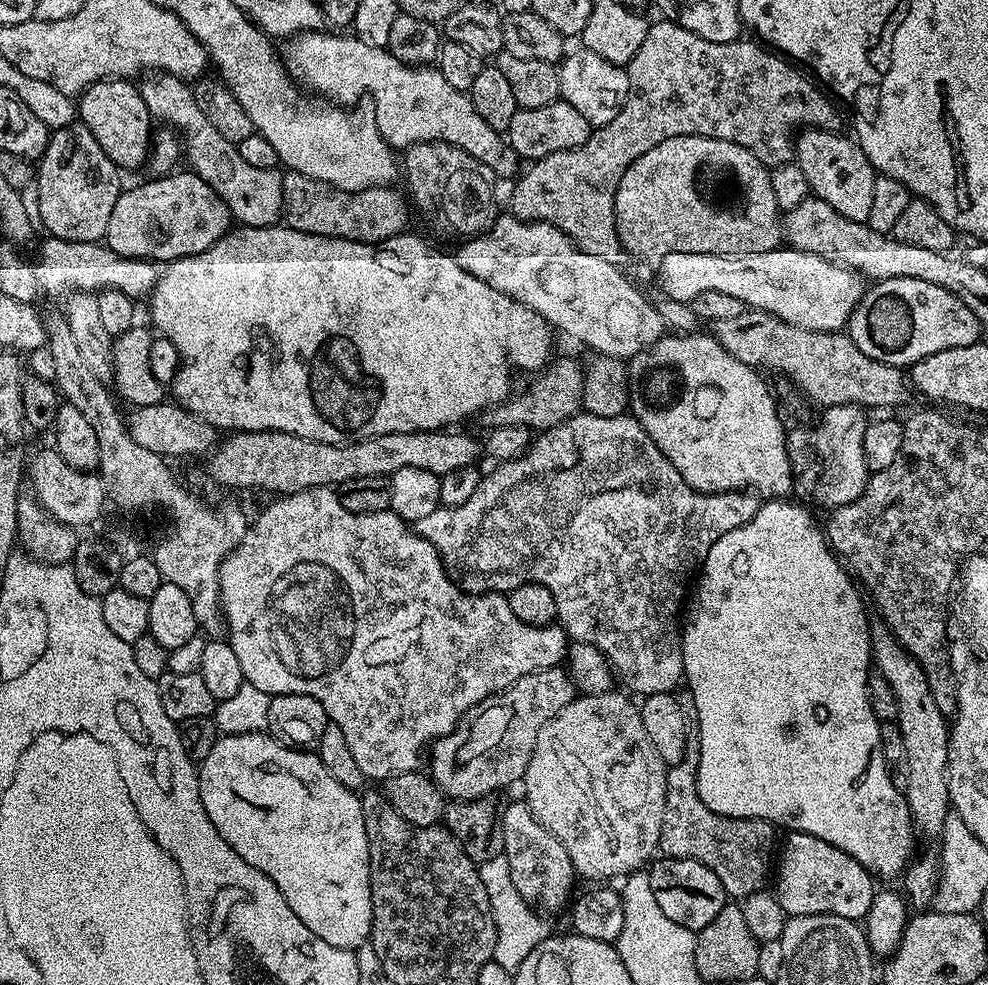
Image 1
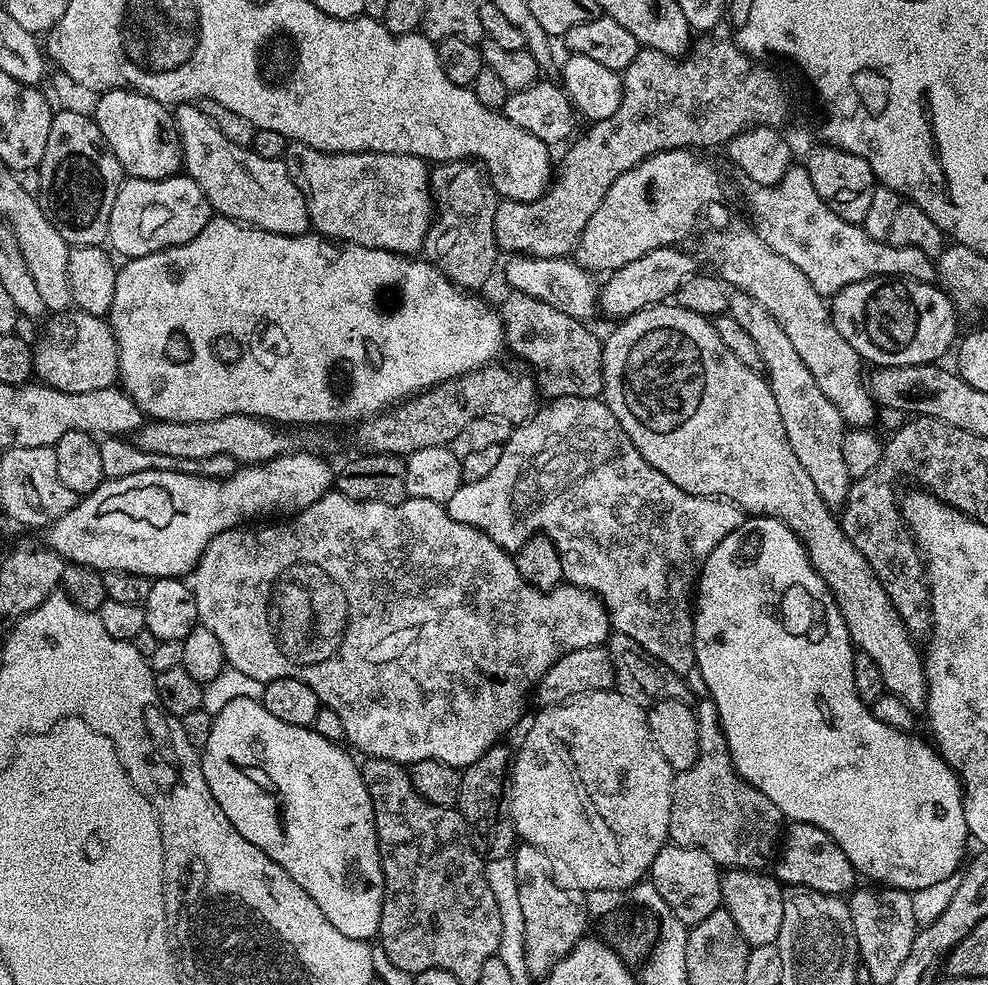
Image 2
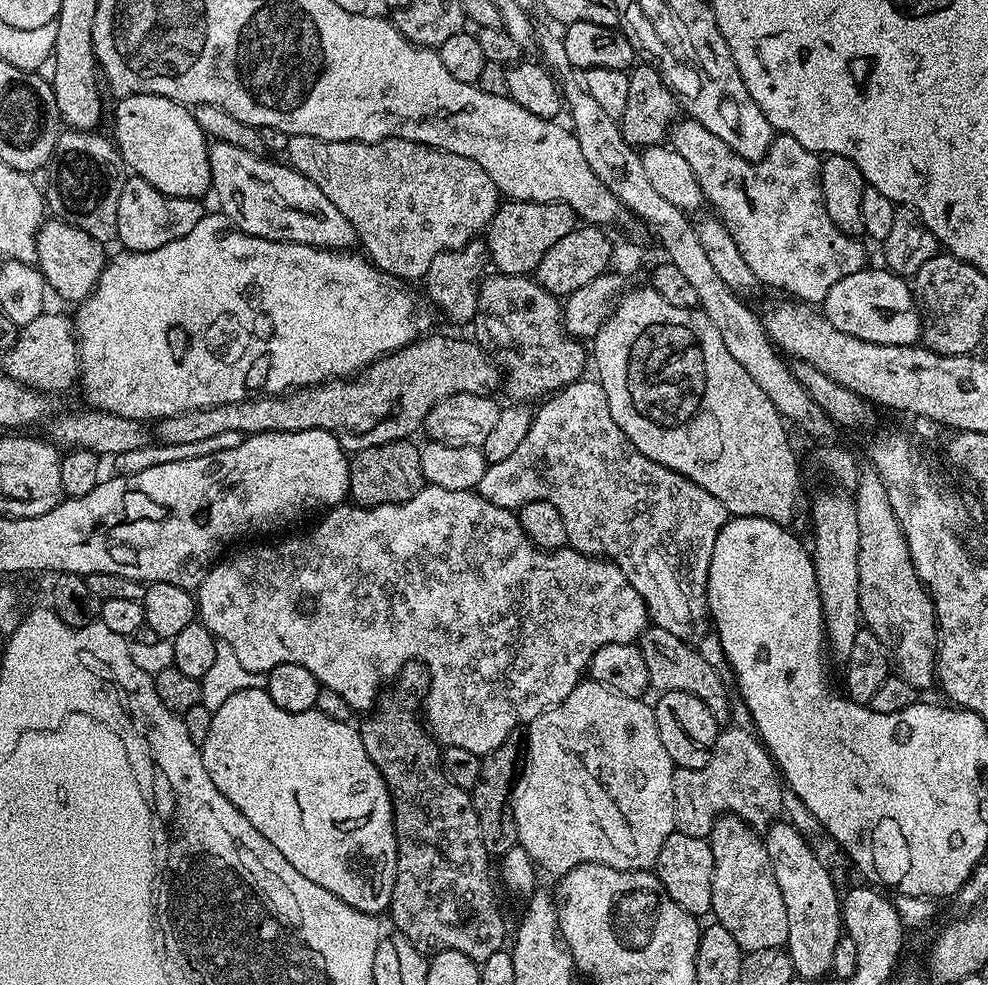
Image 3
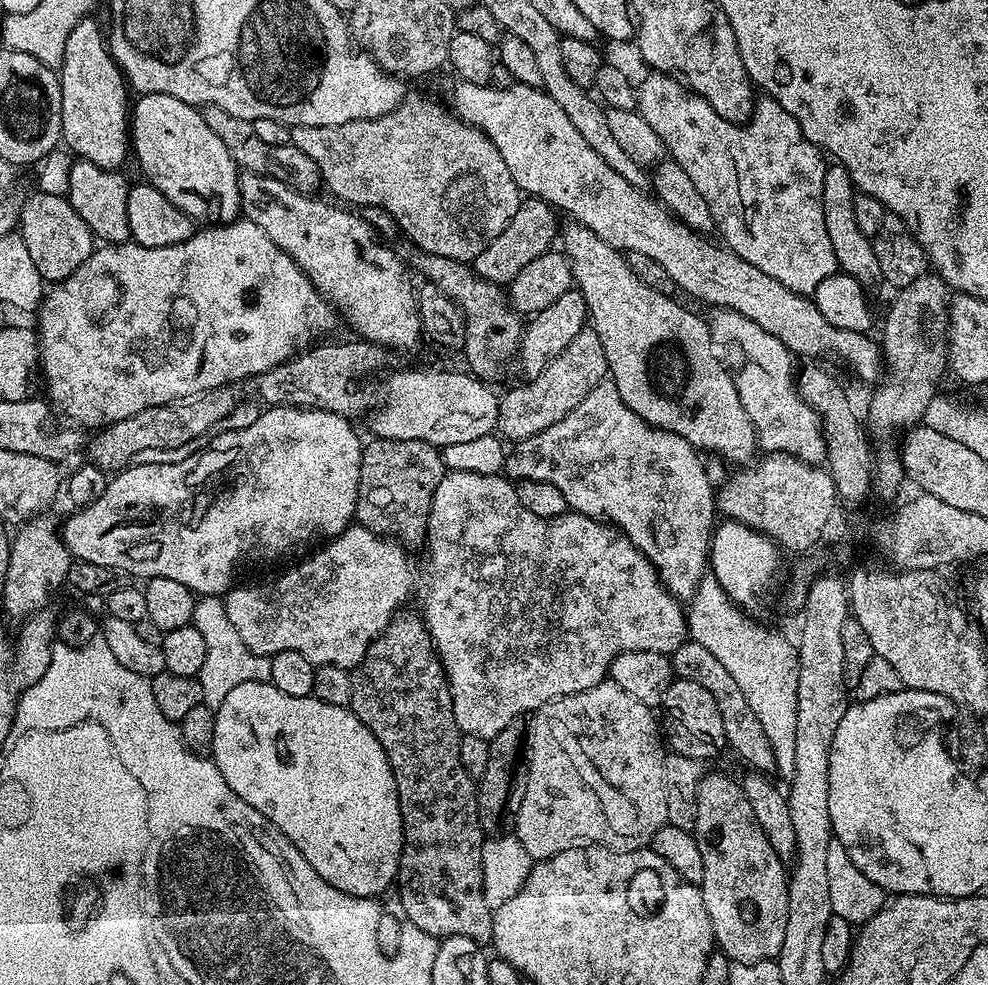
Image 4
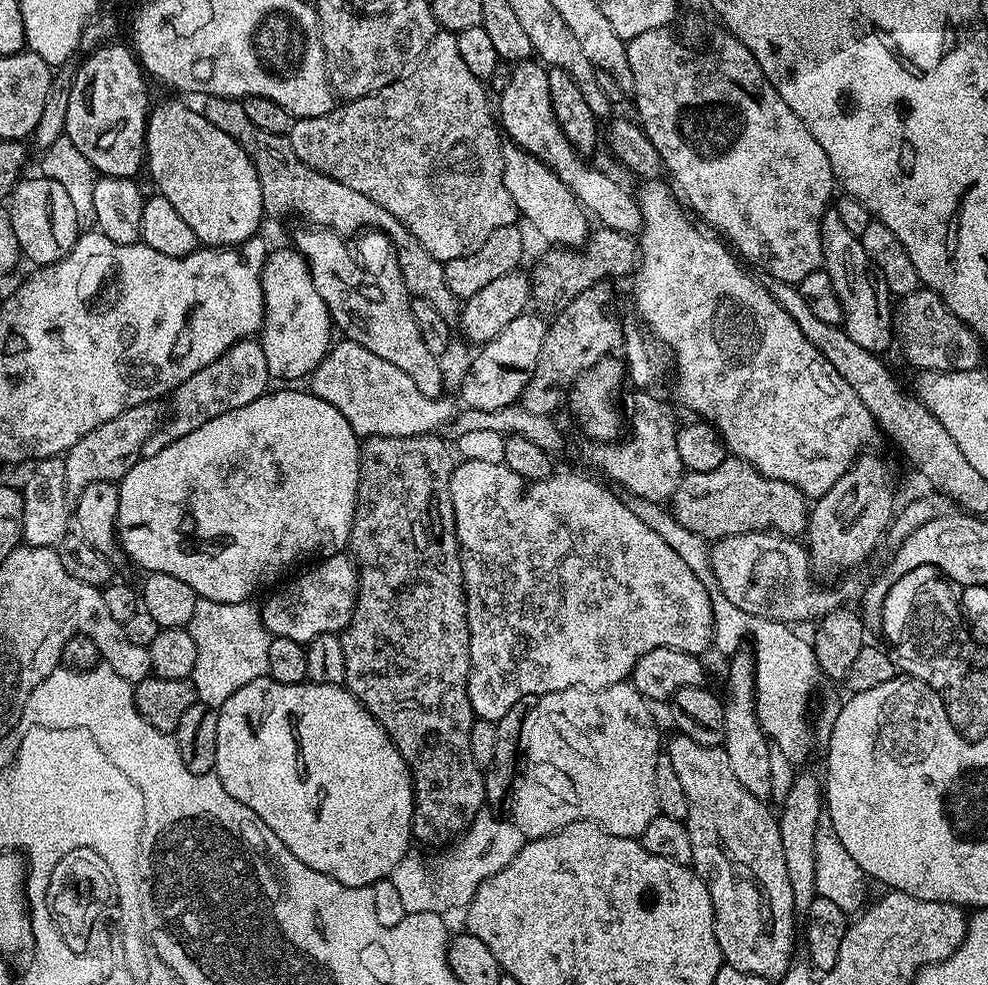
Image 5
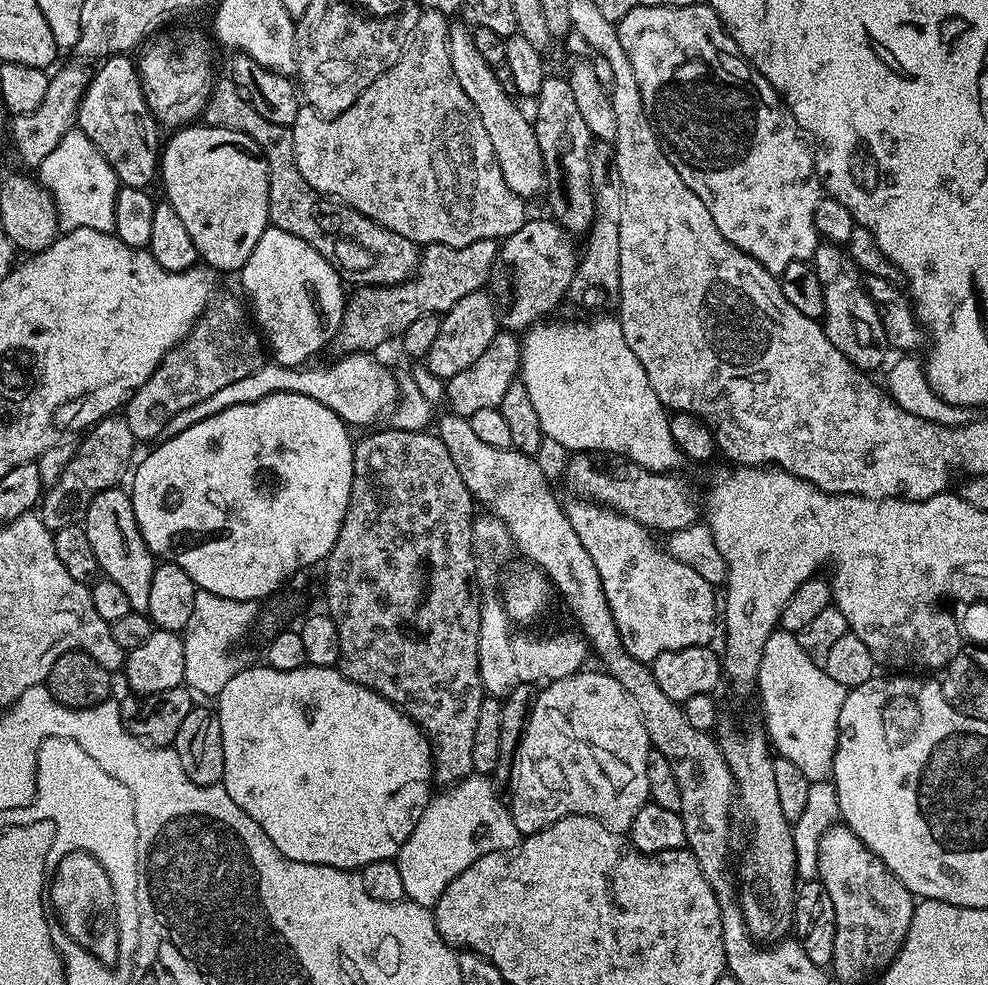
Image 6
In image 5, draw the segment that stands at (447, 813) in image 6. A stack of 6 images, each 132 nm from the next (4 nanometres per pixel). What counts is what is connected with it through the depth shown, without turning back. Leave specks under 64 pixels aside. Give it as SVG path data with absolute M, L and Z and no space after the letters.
M492 810L479 812L463 836L451 846L445 847L441 856L432 856L427 860L412 850L402 858L402 862L398 862L398 866L394 866L390 879L398 889L405 913L448 914L451 908L467 909L480 883L514 862L518 850L522 850L526 843L522 830L511 819L499 820L494 813L488 811Z

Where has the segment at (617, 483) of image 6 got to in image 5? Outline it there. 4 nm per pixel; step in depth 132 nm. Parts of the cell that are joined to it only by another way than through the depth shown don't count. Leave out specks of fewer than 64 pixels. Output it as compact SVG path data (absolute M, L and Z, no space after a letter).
M728 454L716 470L706 473L685 471L670 501L670 511L676 521L686 530L694 530L694 534L715 542L727 536L743 536L746 532L766 532L775 530L781 536L799 537L807 529L809 501L790 482L782 482L778 478L768 478L761 474L750 462Z

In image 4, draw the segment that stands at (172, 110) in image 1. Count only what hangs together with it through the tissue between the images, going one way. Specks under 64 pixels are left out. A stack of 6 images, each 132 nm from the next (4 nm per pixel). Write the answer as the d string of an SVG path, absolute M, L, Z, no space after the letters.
M245 171L240 178L240 210L243 219L254 222L283 252L290 254L290 258L307 274L320 295L339 315L340 312L344 315L357 337L394 352L414 349L423 339L423 328L420 313L416 309L414 288L411 288L401 264L388 252L381 256L379 250L370 244L369 226L350 213L353 211L316 198L312 194L295 192L287 184L256 172Z

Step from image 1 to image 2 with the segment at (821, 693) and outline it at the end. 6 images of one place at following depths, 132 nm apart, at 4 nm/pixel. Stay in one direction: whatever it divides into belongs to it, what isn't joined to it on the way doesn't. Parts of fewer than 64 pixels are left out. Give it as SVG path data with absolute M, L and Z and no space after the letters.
M769 516L745 519L744 524L726 534L726 538L714 546L710 558L706 558L694 596L695 671L700 672L708 687L707 695L714 706L718 706L718 718L722 722L736 772L747 784L753 784L759 792L766 794L766 798L770 798L770 802L774 802L789 821L813 824L826 830L826 834L830 834L830 838L842 846L842 854L850 858L852 867L861 877L869 876L872 879L869 881L880 886L917 892L926 886L934 886L934 882L951 879L956 874L956 867L965 863L964 847L970 844L970 837L964 814L962 781L956 769L931 743L928 745L920 736L908 736L912 734L886 726L886 722L878 722L871 707L858 698L854 690L854 670L851 663L846 662L846 656L844 660L847 635L848 627L838 610L836 599L832 597L832 591L826 582L822 582L818 570L814 570L800 539L782 522Z

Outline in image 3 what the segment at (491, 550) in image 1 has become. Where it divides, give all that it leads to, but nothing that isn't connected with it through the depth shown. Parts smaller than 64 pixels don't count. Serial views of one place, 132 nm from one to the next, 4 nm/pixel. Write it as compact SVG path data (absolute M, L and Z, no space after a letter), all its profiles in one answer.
M581 378L575 380L573 384L561 388L559 392L547 399L549 401L538 412L535 411L529 432L519 443L518 450L514 451L510 458L505 458L496 463L489 463L488 468L482 474L482 482L478 491L480 495L485 496L490 502L494 502L494 506L502 506L513 510L519 510L526 502L549 500L558 510L558 514L562 514L562 522L566 522L568 544L578 552L587 552L590 556L607 558L612 563L617 564L624 577L628 579L628 583L634 586L634 590L638 590L638 594L647 604L651 623L655 627L674 634L674 638L682 638L689 642L699 641L700 637L705 635L710 628L708 614L710 558L714 554L718 534L722 530L722 526L728 523L730 514L726 510L726 506L722 502L718 502L718 498L714 498L714 494L710 494L702 486L687 480L682 474L678 474L674 470L646 458L646 454L639 452L634 446L634 442L630 442L630 438L626 438L626 434L620 429L618 422L614 422L614 418L610 414L610 402L606 402L606 390L602 390L599 379L588 379Z

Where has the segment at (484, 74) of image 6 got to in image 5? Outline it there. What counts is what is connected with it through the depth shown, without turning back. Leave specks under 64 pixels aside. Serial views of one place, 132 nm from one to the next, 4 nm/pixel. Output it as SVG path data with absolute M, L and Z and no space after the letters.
M508 142L503 145L504 165L502 166L502 178L506 182L506 190L510 190L510 198L514 198L514 206L521 217L528 219L528 224L552 246L583 249L590 235L588 228L589 213L583 204L576 199L576 195L568 189L537 156L531 156L523 148L516 147Z

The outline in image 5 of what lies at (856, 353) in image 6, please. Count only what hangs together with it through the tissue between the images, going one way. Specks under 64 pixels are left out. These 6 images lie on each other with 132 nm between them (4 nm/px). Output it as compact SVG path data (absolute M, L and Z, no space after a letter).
M834 210L825 212L820 227L822 234L822 250L824 251L823 271L828 273L834 286L834 294L838 294L838 302L842 306L846 335L862 350L870 350L884 354L888 347L893 347L894 333L892 318L894 315L894 300L890 295L882 274L874 266L874 262L862 250L862 242L858 236L850 234L850 230L842 222L841 215Z

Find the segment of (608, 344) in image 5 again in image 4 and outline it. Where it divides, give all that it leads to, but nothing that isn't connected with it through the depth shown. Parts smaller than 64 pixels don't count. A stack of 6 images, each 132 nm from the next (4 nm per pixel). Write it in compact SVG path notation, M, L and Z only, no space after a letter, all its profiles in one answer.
M591 326L585 327L584 331L558 354L542 370L542 374L525 379L525 384L509 390L505 396L499 397L500 409L496 419L497 433L503 439L510 439L511 442L519 442L536 433L540 433L547 426L566 418L598 382L602 382L608 376L608 363L606 354L602 350L602 342L598 334Z

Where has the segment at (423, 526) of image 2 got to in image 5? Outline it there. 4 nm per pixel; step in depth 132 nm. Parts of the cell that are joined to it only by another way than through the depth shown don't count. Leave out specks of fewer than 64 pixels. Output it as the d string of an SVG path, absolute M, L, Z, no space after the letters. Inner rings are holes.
M461 459L453 467L450 478L450 498L454 506L456 523L456 541L460 543L462 558L462 578L464 579L464 597L466 614L470 630L470 674L468 675L468 697L473 713L481 720L493 722L502 718L510 706L519 700L539 698L557 692L581 688L587 692L602 690L611 684L623 684L631 677L632 668L642 654L650 650L673 648L700 656L708 647L713 647L712 627L712 592L670 546L646 522L642 522L629 509L623 499L619 500L611 487L605 486L599 479L591 480L588 476L579 476L576 472L560 472L547 476L544 480L533 480L526 486L526 481L514 470L504 464L494 462L474 462ZM347 555L323 557L309 572L304 572L293 584L276 592L259 609L261 620L270 636L294 638L294 642L307 645L327 632L343 633L356 605L356 577L358 569Z

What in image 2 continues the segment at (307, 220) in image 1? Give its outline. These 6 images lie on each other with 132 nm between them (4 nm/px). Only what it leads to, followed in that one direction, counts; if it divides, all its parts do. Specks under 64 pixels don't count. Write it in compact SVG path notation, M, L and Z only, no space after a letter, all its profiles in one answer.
M289 143L282 157L293 182L308 204L309 225L319 235L345 244L357 244L396 252L400 256L419 253L434 223L434 201L430 187L429 161L410 154L385 152L319 152L305 144Z

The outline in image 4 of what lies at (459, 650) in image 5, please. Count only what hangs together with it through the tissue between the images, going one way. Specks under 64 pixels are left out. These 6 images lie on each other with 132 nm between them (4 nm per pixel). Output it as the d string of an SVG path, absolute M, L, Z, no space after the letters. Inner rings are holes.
M372 438L372 441L363 445L360 453L360 485L356 499L355 523L371 532L381 534L395 534L399 543L413 546L425 539L428 531L428 515L434 498L434 490L438 490L438 482L442 482L446 469L441 449L435 444L427 444L421 440L381 440ZM404 615L392 617L379 638L368 647L363 662L351 673L352 713L378 738L392 767L400 799L404 853L400 855L400 870L394 884L400 889L404 920L412 923L413 929L433 938L465 936L488 942L492 938L494 910L486 902L484 893L482 850L486 837L478 822L476 780L466 774L462 758L458 758L462 733L454 718L448 679L432 645L432 635L419 615Z

